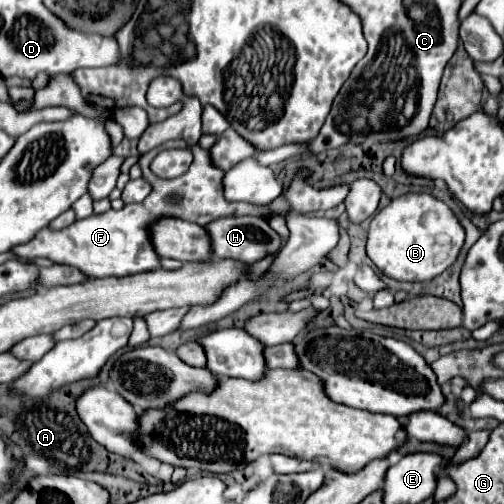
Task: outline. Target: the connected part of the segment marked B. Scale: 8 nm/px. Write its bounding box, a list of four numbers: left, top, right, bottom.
[367,193,465,281]

